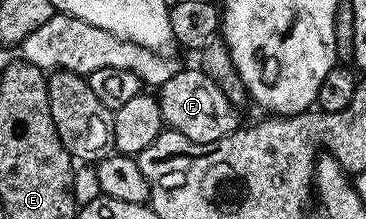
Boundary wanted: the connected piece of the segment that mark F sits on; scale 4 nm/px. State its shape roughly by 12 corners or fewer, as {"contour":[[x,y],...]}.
{"contour":[[198,68],[156,91],[168,129],[211,144],[239,128],[239,110]]}

